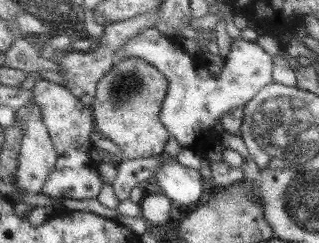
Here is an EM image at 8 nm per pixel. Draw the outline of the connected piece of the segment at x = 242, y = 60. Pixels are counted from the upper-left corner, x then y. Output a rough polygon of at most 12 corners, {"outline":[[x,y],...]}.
{"outline":[[157,28],[120,47],[169,81],[162,125],[202,155],[221,117],[273,84],[273,57],[237,37],[219,76]]}

